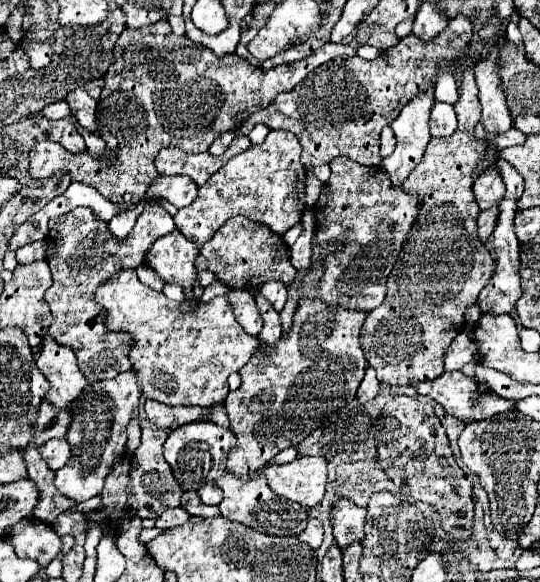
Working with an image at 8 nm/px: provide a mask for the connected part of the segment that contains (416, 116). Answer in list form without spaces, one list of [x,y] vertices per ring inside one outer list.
[[[426,92],[426,94],[420,94],[418,98],[414,98],[410,104],[406,104],[402,108],[402,112],[398,114],[398,118],[392,122],[392,130],[396,134],[396,140],[398,140],[398,146],[396,150],[382,160],[382,168],[384,172],[390,176],[390,182],[394,182],[396,186],[400,186],[408,176],[410,172],[416,168],[416,164],[422,160],[424,156],[424,150],[426,150],[426,144],[430,140],[430,128],[428,128],[428,120],[430,120],[430,110],[434,106],[434,92]]]

